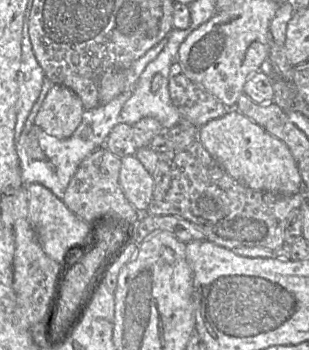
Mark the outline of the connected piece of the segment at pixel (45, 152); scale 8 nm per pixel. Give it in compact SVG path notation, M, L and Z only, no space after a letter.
M44 75L39 98L35 102L16 141L16 151L19 158L23 184L39 183L48 188L58 198L62 199L80 164L91 153L104 146L105 140L111 130L120 123L120 113L124 103L130 96L130 90L125 91L110 102L99 104L91 110L85 110L82 121L74 133L66 139L58 139L48 135L34 124L43 100L53 86L54 84L46 79Z

